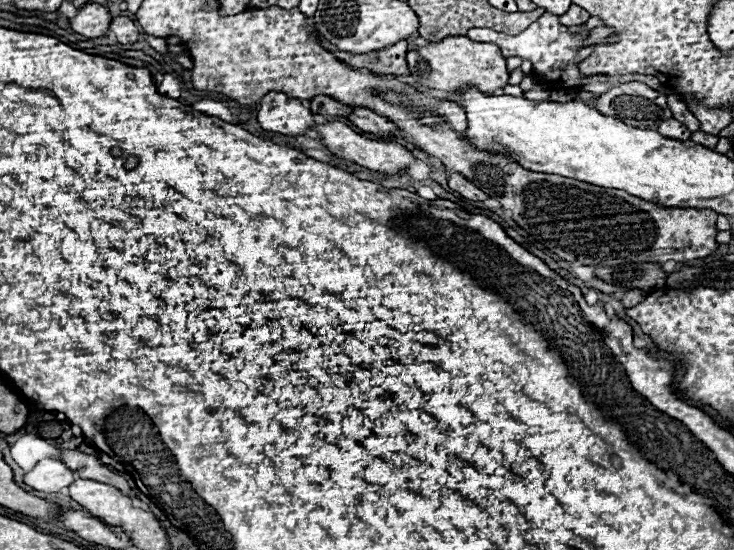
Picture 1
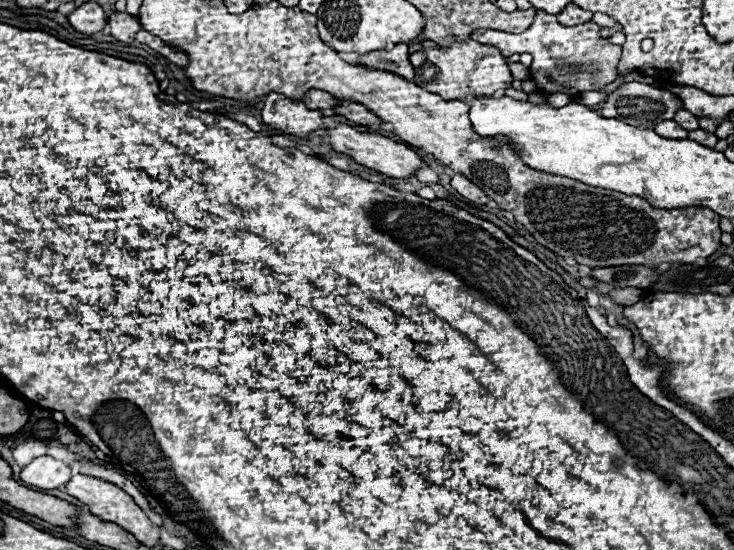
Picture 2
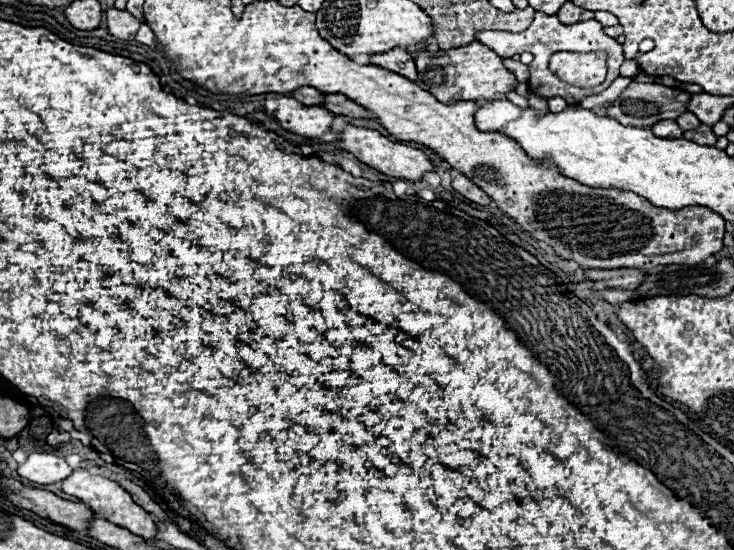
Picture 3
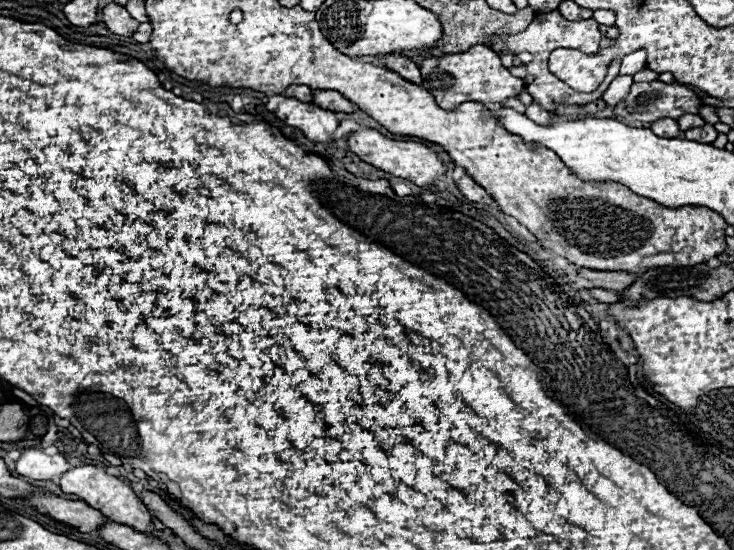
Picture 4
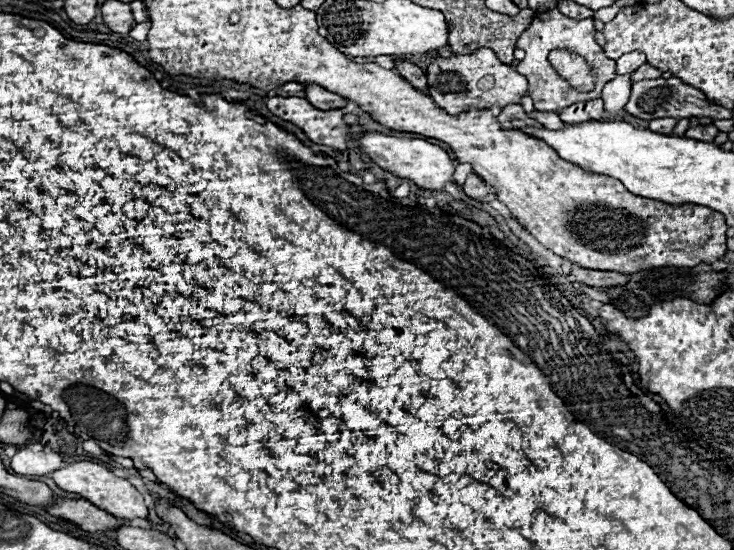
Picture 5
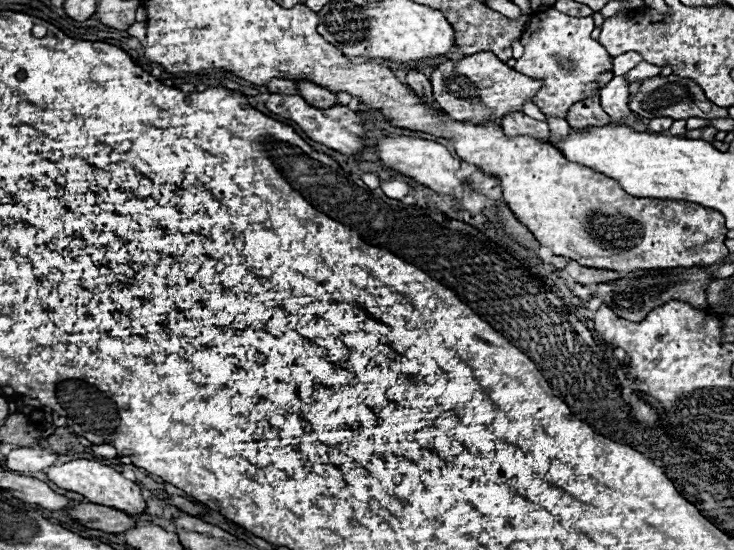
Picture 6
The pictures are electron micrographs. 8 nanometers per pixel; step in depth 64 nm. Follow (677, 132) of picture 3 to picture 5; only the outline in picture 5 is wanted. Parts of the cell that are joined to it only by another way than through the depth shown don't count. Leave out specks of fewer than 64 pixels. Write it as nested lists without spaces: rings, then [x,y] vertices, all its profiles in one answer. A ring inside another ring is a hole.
[[[658,118],[658,120],[650,120],[650,130],[658,132],[658,134],[672,134],[676,120],[670,118]]]

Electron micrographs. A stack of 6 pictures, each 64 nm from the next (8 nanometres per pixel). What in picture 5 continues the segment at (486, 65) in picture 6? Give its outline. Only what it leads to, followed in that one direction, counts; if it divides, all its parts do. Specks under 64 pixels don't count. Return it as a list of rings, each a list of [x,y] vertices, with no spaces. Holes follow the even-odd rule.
[[[478,48],[474,54],[464,56],[438,58],[428,66],[426,76],[432,100],[452,116],[460,116],[470,108],[490,110],[492,106],[504,108],[508,104],[520,104],[528,96],[528,80],[512,66],[502,64],[490,48]]]

